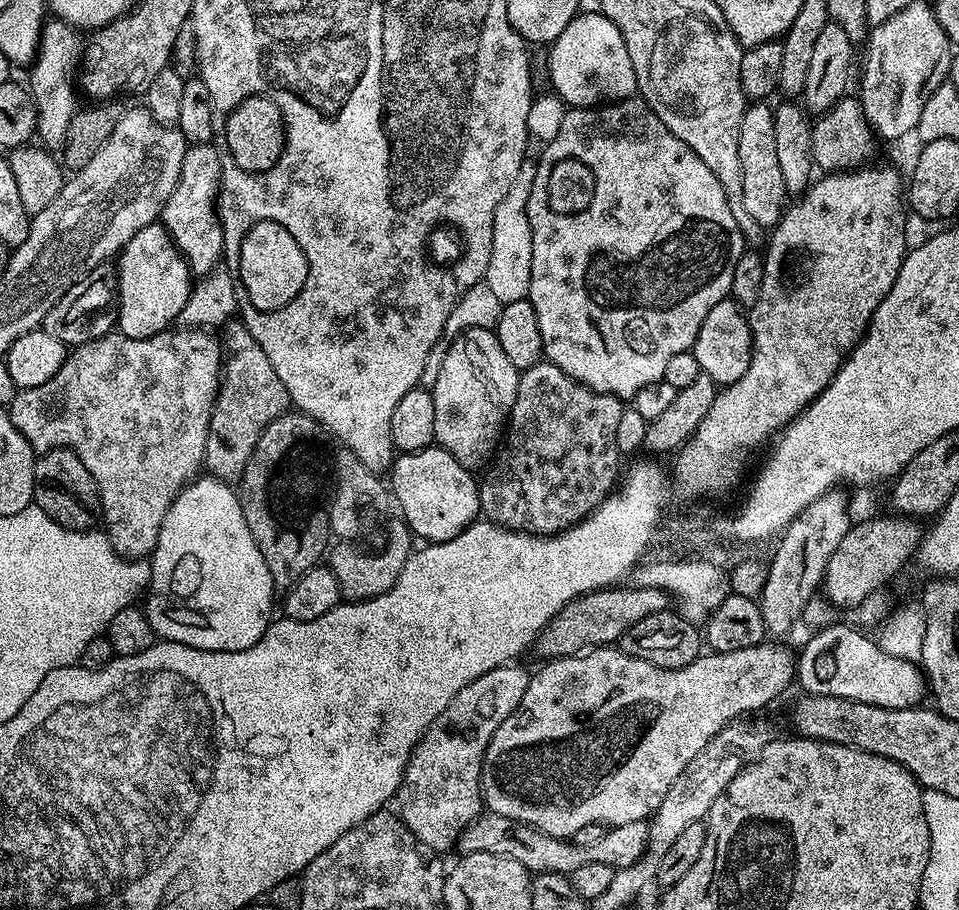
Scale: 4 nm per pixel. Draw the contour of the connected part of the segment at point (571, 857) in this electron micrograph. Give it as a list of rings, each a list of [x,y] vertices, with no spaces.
[[[484,810],[461,830],[454,848],[455,851],[458,850],[457,853],[465,856],[498,854],[498,858],[522,862],[522,866],[530,874],[553,872],[559,876],[568,876],[574,870],[578,870],[578,866],[586,866],[586,862],[603,862],[605,866],[614,869],[625,868],[634,866],[634,862],[643,858],[648,850],[648,820],[611,825],[599,842],[593,842],[591,846],[578,846],[570,838],[547,836],[536,828],[519,824],[510,818],[502,818],[502,814]]]

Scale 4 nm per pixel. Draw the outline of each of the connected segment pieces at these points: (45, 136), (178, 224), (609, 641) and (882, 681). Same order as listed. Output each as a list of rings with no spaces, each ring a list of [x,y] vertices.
[[[49,19],[43,25],[39,48],[30,65],[30,71],[32,71],[30,93],[35,101],[37,112],[35,135],[39,143],[48,150],[63,149],[64,139],[68,136],[68,124],[78,111],[78,105],[76,105],[78,92],[74,87],[74,77],[80,67],[82,55],[80,36],[81,33],[64,20]]]
[[[194,144],[182,158],[182,174],[164,204],[162,223],[188,263],[193,277],[203,278],[221,263],[224,255],[224,231],[220,225],[220,151],[212,144]]]
[[[613,586],[588,592],[570,601],[540,633],[537,650],[546,654],[547,659],[572,656],[589,648],[607,647],[617,643],[622,634],[650,614],[665,612],[671,605],[668,593],[657,587]]]
[[[833,622],[813,632],[816,633],[805,642],[804,649],[798,652],[796,661],[796,680],[804,687],[803,691],[807,695],[846,698],[883,708],[914,708],[923,701],[920,699],[926,696],[926,677],[923,671],[913,661],[900,660],[896,656],[886,654],[886,650],[878,647],[871,635],[863,636],[858,629],[839,622]]]

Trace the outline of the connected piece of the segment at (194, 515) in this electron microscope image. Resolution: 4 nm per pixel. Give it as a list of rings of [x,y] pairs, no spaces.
[[[211,474],[201,475],[199,478],[187,484],[176,495],[170,510],[164,515],[164,521],[158,534],[156,549],[153,550],[150,563],[152,566],[152,582],[147,593],[146,611],[148,621],[160,640],[173,640],[186,646],[194,646],[198,650],[210,650],[211,652],[237,652],[254,646],[262,638],[262,634],[268,629],[274,619],[272,613],[272,592],[274,585],[270,578],[270,570],[266,570],[266,558],[262,558],[262,550],[258,550],[258,542],[254,542],[254,534],[250,534],[250,526],[246,526],[246,518],[242,514],[242,506],[237,489],[233,485],[225,484]]]

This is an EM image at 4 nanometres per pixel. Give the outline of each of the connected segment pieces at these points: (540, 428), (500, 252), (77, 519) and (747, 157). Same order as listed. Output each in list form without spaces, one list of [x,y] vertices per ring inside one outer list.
[[[541,362],[523,369],[520,372],[516,401],[514,402],[512,414],[508,417],[508,423],[506,425],[506,439],[503,441],[498,455],[491,461],[490,467],[483,473],[483,475],[485,474],[484,480],[482,476],[478,484],[481,513],[491,523],[499,524],[502,528],[509,528],[512,532],[527,532],[530,536],[551,536],[564,531],[566,528],[573,528],[577,522],[584,519],[585,516],[589,516],[604,501],[604,497],[613,491],[614,485],[621,475],[622,464],[620,468],[620,460],[622,460],[622,453],[618,450],[618,438],[616,434],[618,432],[618,422],[622,418],[625,407],[625,401],[618,399],[617,396],[590,390],[586,386],[582,386],[574,378],[570,378],[562,370],[558,370],[558,366],[554,366],[553,364]]]
[[[525,162],[520,167],[520,177],[514,182],[514,186],[510,186],[506,198],[498,202],[498,210],[494,210],[494,238],[490,246],[490,266],[486,270],[483,283],[490,286],[490,291],[498,297],[498,302],[502,306],[528,299],[532,231],[530,230],[530,218],[524,208],[528,205],[528,191],[532,185],[533,171],[533,165]]]
[[[52,448],[35,457],[33,498],[35,507],[40,508],[54,522],[75,532],[91,529],[101,515],[100,495],[96,493],[96,483],[92,481],[90,470],[82,466],[82,458],[69,448]]]
[[[752,102],[745,107],[742,114],[742,126],[738,126],[738,158],[742,162],[742,206],[746,206],[746,214],[758,222],[758,226],[771,230],[782,218],[786,207],[786,182],[782,182],[782,170],[778,166],[778,153],[774,143],[774,111],[764,102]]]

